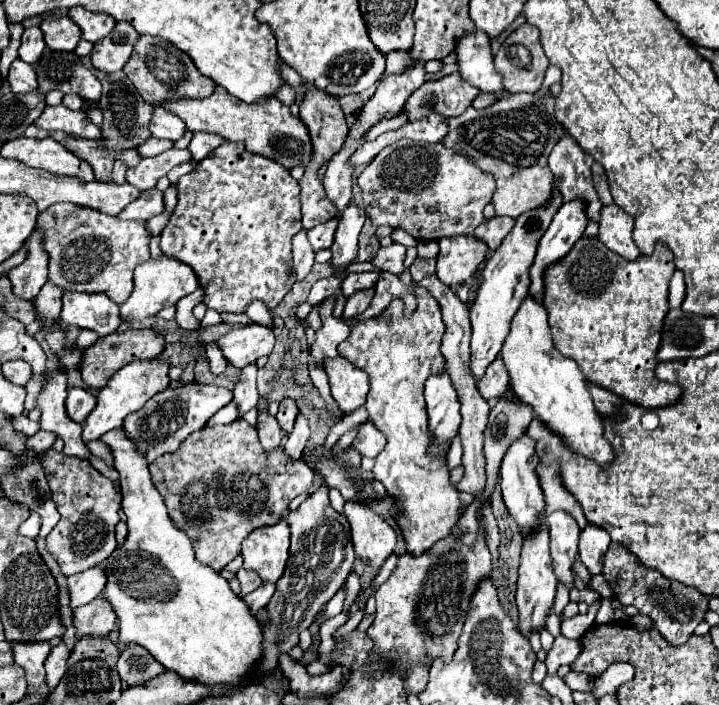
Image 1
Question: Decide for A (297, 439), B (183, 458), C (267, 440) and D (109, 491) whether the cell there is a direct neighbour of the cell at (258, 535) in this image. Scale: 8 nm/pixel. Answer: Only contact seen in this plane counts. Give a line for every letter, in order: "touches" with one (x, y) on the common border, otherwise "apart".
A: apart
B: touches (255, 529)
C: apart
D: apart

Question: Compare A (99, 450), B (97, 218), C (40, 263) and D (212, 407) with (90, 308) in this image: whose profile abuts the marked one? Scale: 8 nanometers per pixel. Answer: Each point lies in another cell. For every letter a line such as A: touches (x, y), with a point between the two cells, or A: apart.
A: apart
B: touches (94, 292)
C: apart
D: apart

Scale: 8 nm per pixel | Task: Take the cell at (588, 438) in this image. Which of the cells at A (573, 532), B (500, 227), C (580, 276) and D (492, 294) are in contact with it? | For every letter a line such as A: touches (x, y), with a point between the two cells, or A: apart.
A: apart
B: apart
C: touches (557, 348)
D: touches (510, 324)

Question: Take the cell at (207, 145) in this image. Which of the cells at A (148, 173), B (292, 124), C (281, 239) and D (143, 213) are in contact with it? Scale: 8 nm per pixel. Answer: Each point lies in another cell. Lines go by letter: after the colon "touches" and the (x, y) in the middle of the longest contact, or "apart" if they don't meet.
A: touches (191, 153)
B: touches (211, 133)
C: touches (210, 153)
D: apart

